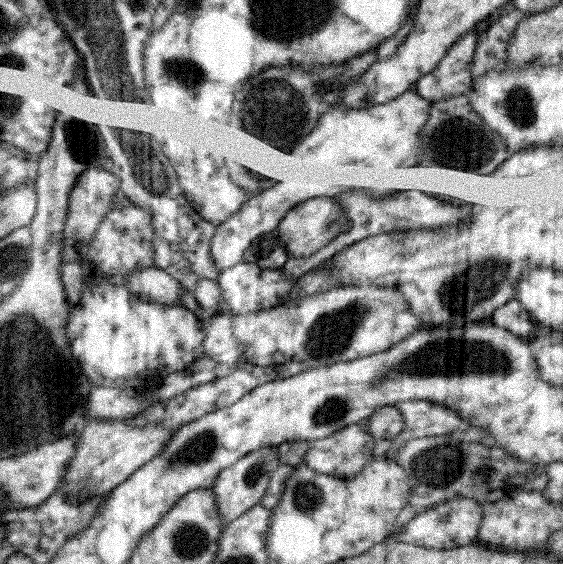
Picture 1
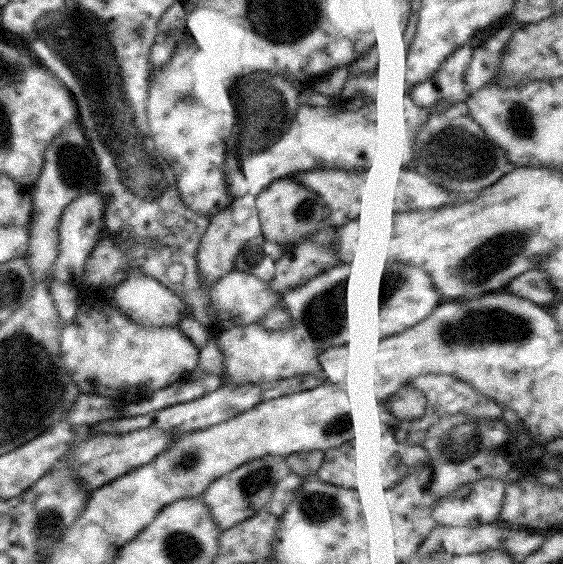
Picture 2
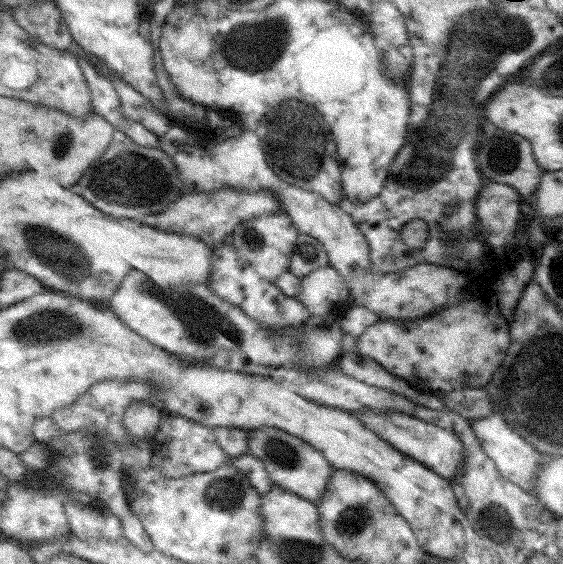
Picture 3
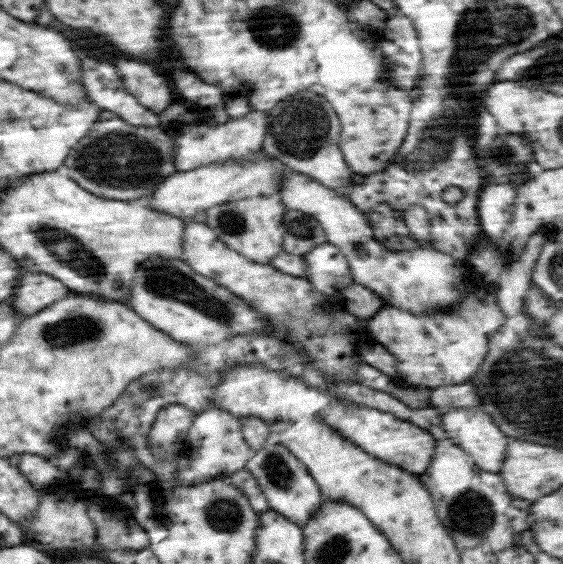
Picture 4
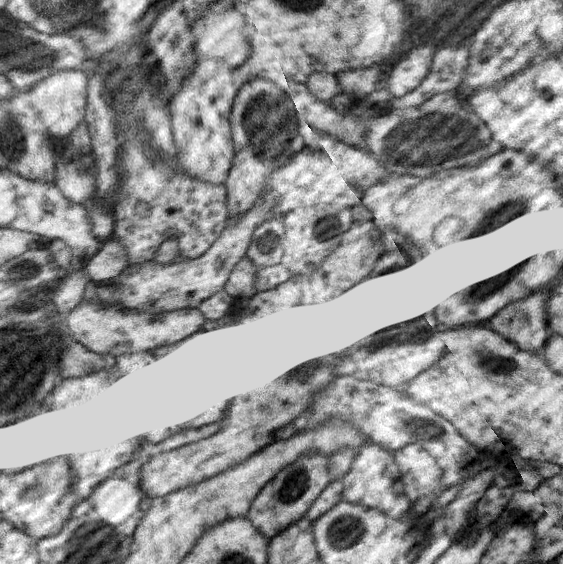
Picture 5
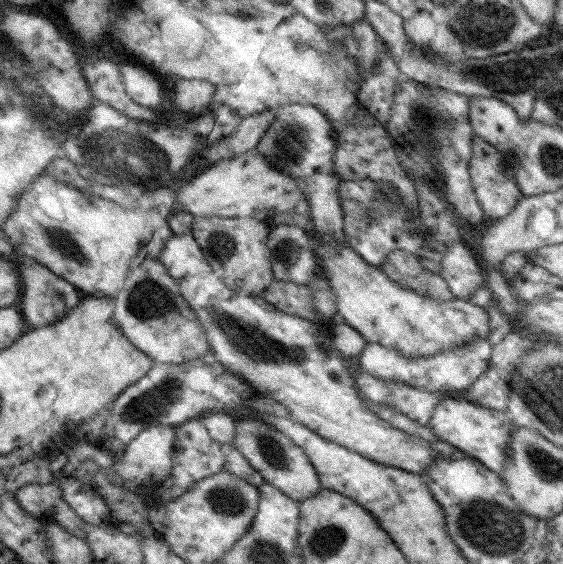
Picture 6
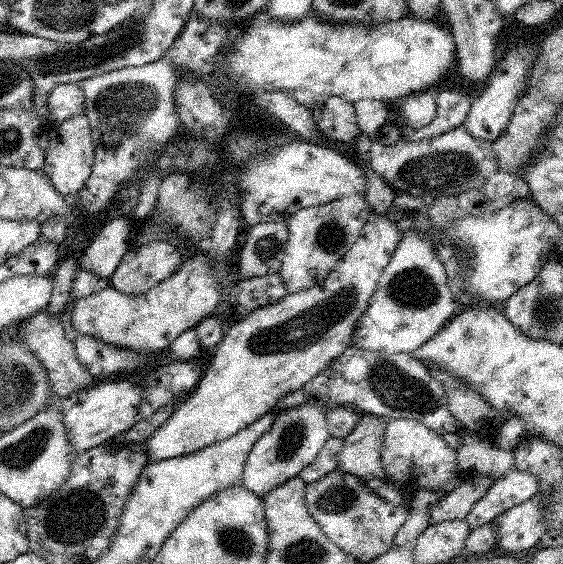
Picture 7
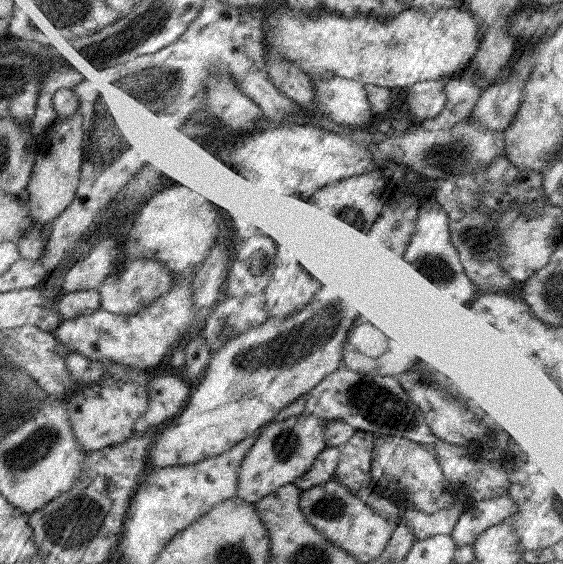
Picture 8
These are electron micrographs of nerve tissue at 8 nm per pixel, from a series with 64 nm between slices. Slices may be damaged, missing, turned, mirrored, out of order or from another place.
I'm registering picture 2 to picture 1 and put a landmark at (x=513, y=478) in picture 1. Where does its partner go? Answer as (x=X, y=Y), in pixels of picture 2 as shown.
(x=534, y=454)

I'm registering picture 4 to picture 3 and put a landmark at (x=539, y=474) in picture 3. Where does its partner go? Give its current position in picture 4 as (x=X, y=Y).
(x=518, y=464)

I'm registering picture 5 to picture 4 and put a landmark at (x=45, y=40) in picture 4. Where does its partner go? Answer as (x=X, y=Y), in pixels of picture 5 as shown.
(x=507, y=15)

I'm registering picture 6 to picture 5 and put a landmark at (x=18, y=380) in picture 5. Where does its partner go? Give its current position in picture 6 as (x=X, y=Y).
(x=544, y=411)

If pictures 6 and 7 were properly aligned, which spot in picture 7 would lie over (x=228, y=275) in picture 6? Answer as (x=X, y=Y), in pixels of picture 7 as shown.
(x=322, y=264)

